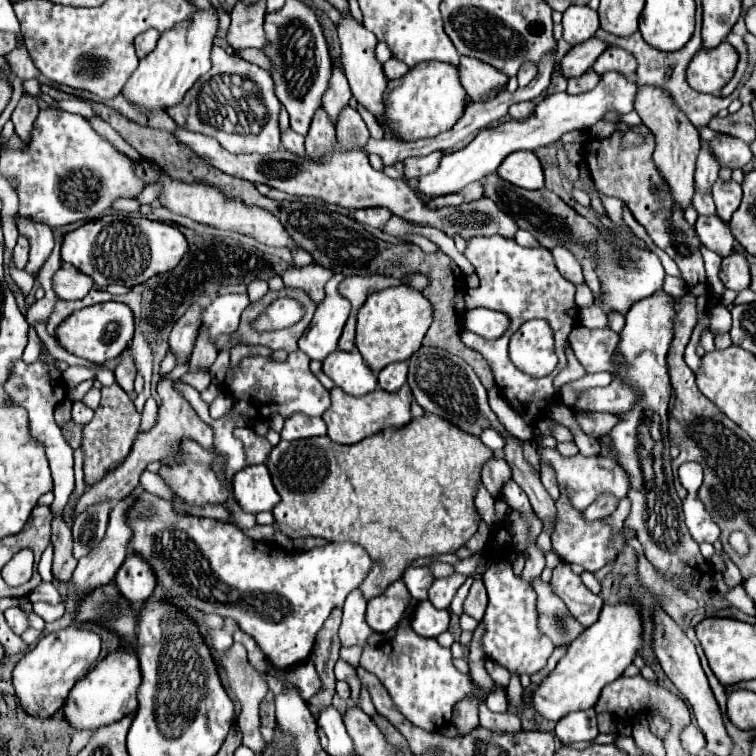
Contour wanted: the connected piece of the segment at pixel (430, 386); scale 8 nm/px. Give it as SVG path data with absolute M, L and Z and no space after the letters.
M422 346L418 352L412 354L408 360L410 372L408 372L408 386L412 388L414 400L426 410L436 416L442 416L462 428L464 432L470 432L474 436L480 436L484 428L492 426L498 432L506 432L506 428L498 422L496 414L488 406L486 388L480 384L476 372L460 358L444 348L430 348Z

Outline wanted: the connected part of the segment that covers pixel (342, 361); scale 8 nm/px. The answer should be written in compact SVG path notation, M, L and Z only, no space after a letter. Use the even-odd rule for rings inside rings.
M358 350L330 352L322 362L322 372L346 394L364 396L376 390L376 374L366 366Z

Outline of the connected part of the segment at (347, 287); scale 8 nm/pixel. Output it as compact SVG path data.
M372 274L372 276L346 276L340 286L338 292L348 298L352 302L352 310L356 312L368 294L390 288L390 286L398 286L400 280L392 278L392 276L384 276L384 274Z

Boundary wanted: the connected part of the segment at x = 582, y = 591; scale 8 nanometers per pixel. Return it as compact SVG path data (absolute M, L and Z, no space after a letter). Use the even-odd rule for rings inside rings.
M560 562L554 568L552 580L550 580L554 592L566 602L570 614L586 628L590 624L594 624L598 620L598 614L602 610L602 598L592 594L580 580L580 576L576 576L570 570L570 564Z

